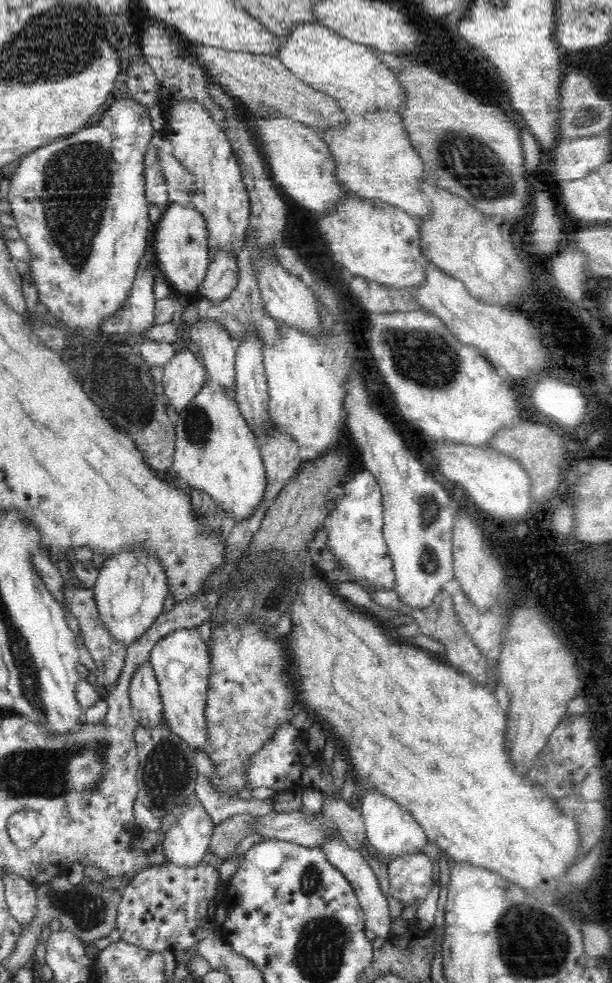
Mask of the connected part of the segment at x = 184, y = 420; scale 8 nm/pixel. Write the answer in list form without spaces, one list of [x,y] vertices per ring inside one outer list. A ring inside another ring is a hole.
[[[206,383],[202,391],[198,392],[192,399],[192,402],[179,412],[179,416],[174,423],[176,440],[173,468],[178,478],[189,488],[208,495],[222,512],[232,514],[234,523],[251,520],[264,502],[269,480],[256,435],[242,416],[235,399],[227,397],[222,390],[210,390]]]

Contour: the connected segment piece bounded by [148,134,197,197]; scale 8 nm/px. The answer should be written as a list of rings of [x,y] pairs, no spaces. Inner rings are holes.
[[[154,134],[148,150],[150,148],[156,148],[156,154],[162,163],[162,169],[164,169],[170,189],[176,193],[179,191],[182,194],[186,193],[189,197],[194,196],[197,192],[196,175],[173,155],[173,145],[169,138]]]

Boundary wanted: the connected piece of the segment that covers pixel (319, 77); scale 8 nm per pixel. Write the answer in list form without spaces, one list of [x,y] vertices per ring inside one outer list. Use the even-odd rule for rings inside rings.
[[[318,22],[294,27],[290,39],[283,40],[279,60],[305,84],[333,96],[347,117],[366,117],[369,113],[402,114],[408,109],[408,91],[395,70],[388,68],[368,46],[344,39]]]

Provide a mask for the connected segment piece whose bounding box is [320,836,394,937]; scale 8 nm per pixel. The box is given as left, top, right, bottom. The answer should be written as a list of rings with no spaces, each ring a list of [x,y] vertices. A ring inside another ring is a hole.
[[[336,836],[334,840],[328,840],[324,846],[320,848],[326,851],[326,858],[334,865],[334,867],[340,869],[340,872],[346,879],[350,881],[350,885],[354,887],[354,891],[357,892],[358,900],[360,901],[363,913],[365,916],[365,928],[372,930],[376,936],[390,935],[391,925],[394,925],[393,919],[390,917],[390,904],[388,904],[388,898],[384,896],[380,882],[374,875],[374,871],[368,864],[368,861],[362,856],[360,851],[350,847],[346,841],[339,836]]]

